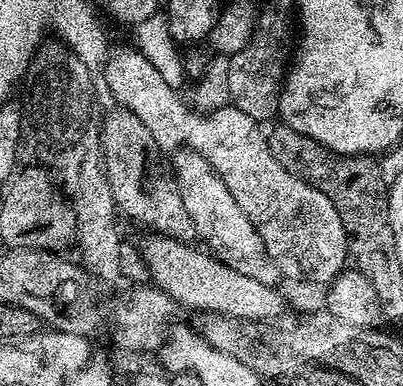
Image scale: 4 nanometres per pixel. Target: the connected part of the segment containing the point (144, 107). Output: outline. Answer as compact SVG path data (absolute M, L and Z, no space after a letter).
M139 49L118 52L105 65L104 79L109 93L117 99L115 102L134 113L150 129L157 147L162 146L166 137L184 141L184 149L197 151L219 173L226 189L234 193L234 201L238 201L246 217L256 226L285 280L328 285L345 269L350 259L350 244L338 209L334 209L326 193L314 189L274 161L267 134L260 132L258 120L231 105L191 115L183 94L163 80L162 71Z

